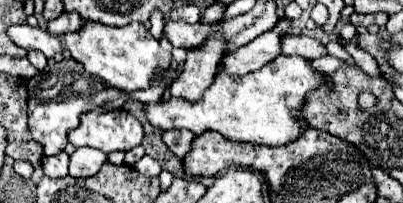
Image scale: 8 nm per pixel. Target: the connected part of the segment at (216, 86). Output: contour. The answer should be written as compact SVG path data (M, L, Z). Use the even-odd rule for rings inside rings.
M279 56L267 66L245 76L231 76L219 72L203 98L195 104L183 98L171 98L169 102L145 106L145 112L149 122L161 130L185 128L193 134L215 130L223 138L233 142L285 146L309 128L309 122L303 118L305 98L309 92L315 92L321 86L329 86L327 76L317 72L309 60L299 56Z

